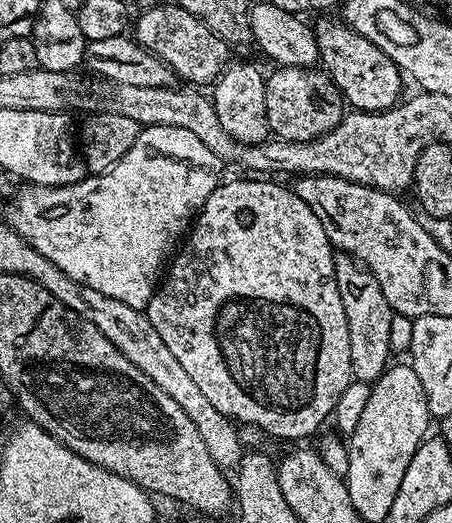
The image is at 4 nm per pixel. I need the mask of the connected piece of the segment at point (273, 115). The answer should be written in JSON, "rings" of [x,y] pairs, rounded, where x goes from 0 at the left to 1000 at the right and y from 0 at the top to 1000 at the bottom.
{"rings":[[[628,124],[606,134],[611,140],[588,141],[586,228],[593,249],[622,270],[688,270],[697,262],[719,258],[746,243],[746,235],[763,222],[763,195],[750,168],[732,157],[721,138],[697,128],[668,132],[655,124]]]}

